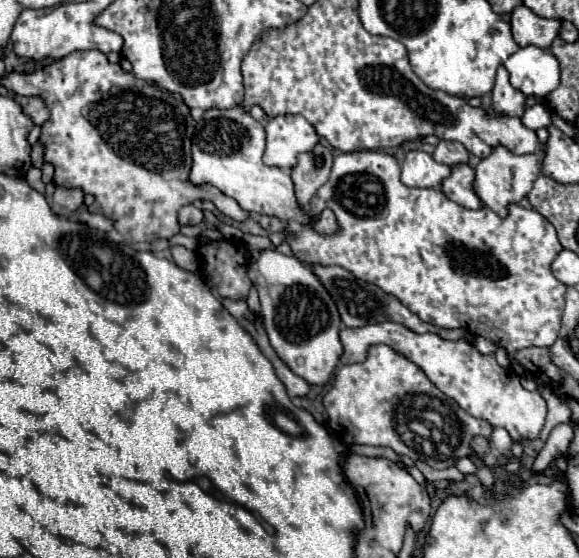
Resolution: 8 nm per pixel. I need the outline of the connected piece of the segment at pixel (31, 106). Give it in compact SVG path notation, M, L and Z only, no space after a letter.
M18 96L18 104L20 104L22 112L38 126L42 126L50 116L48 108L44 106L44 102L40 98L22 98L22 96Z

